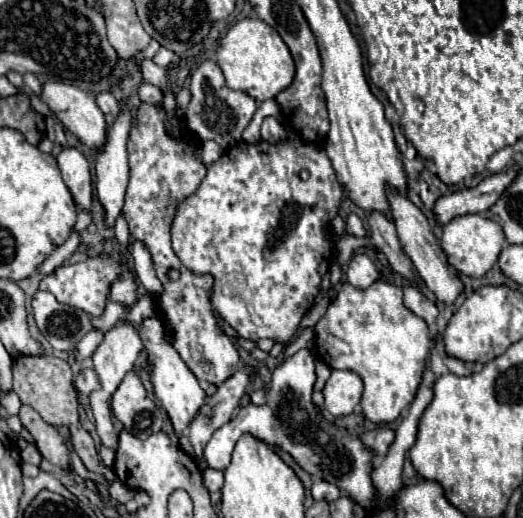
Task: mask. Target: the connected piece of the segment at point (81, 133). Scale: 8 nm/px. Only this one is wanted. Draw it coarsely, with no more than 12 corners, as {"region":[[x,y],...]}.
{"region":[[67,82],[43,84],[41,100],[93,152],[107,142],[95,98]]}

